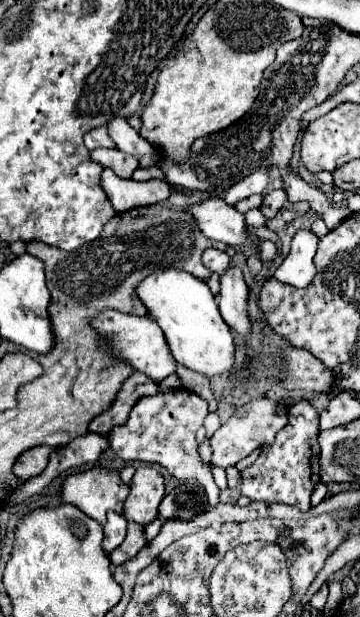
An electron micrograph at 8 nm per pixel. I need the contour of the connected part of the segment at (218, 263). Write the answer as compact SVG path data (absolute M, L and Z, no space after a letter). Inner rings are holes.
M208 249L208 251L204 251L204 255L202 255L202 263L204 263L210 271L224 275L226 269L230 267L230 257L228 257L224 251Z

